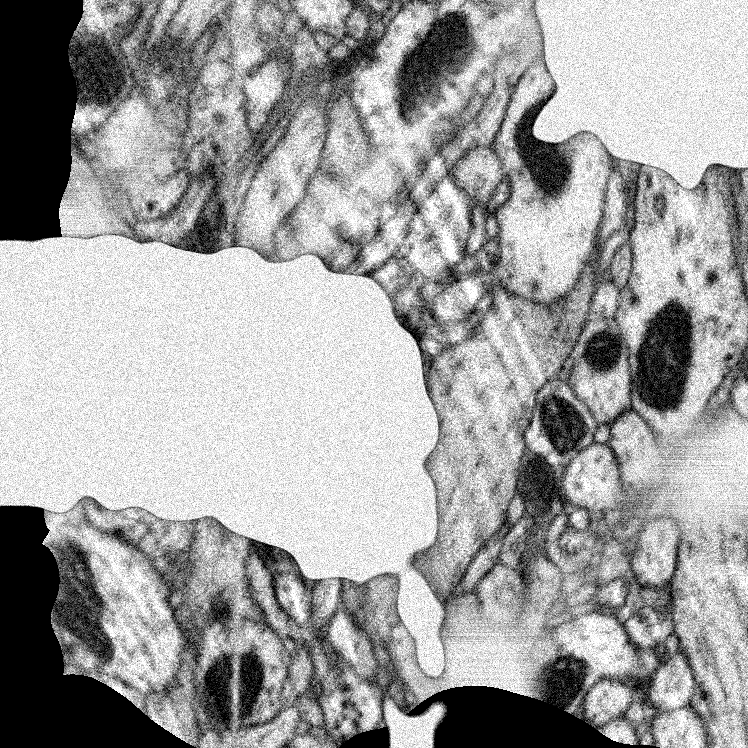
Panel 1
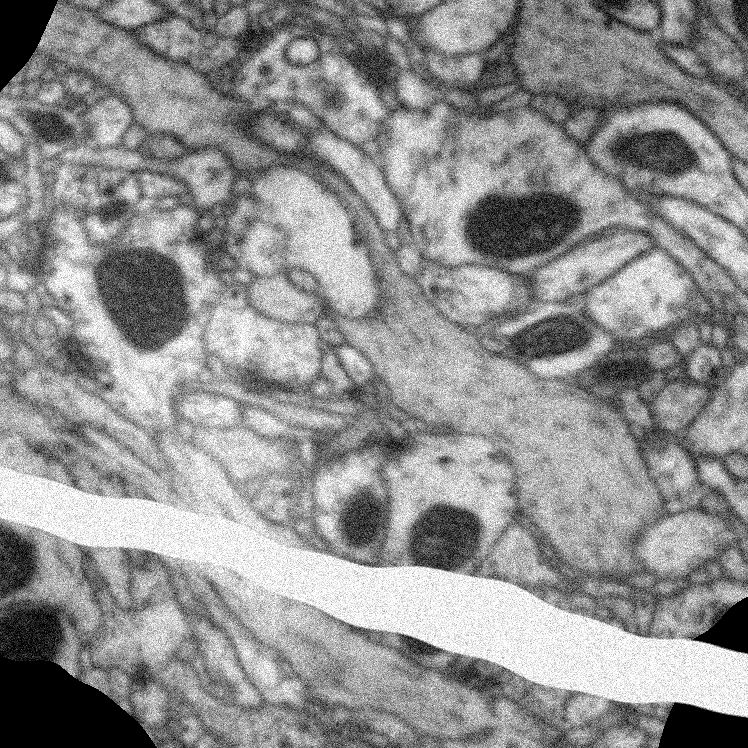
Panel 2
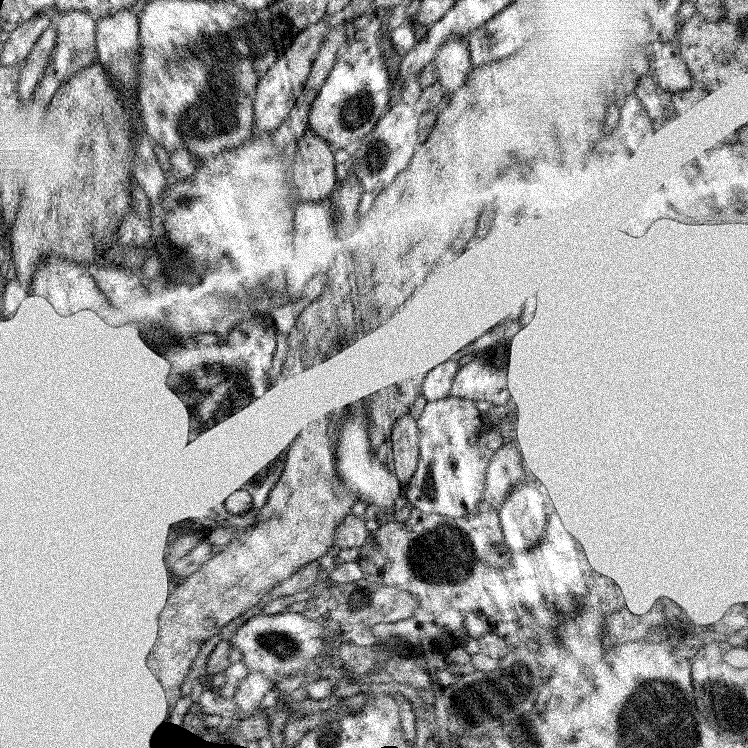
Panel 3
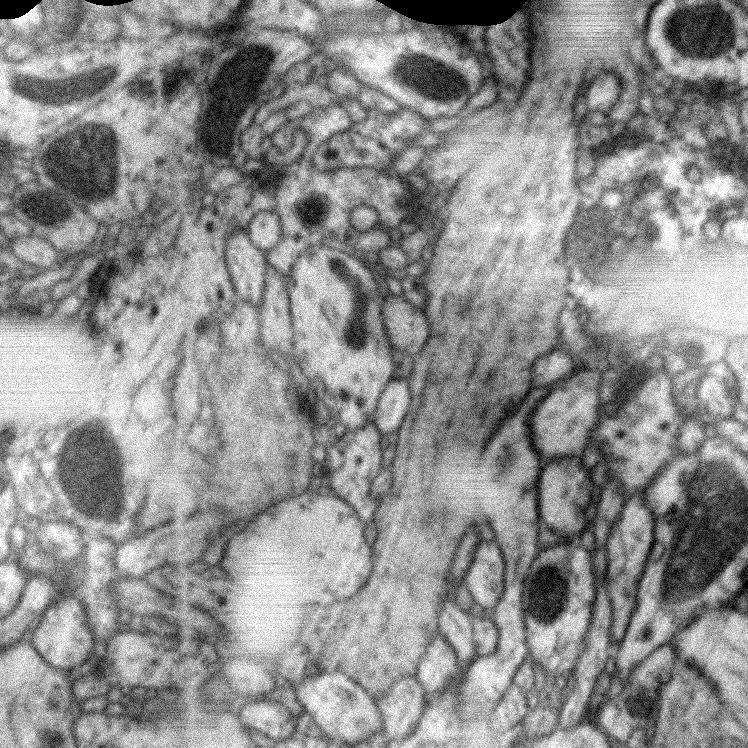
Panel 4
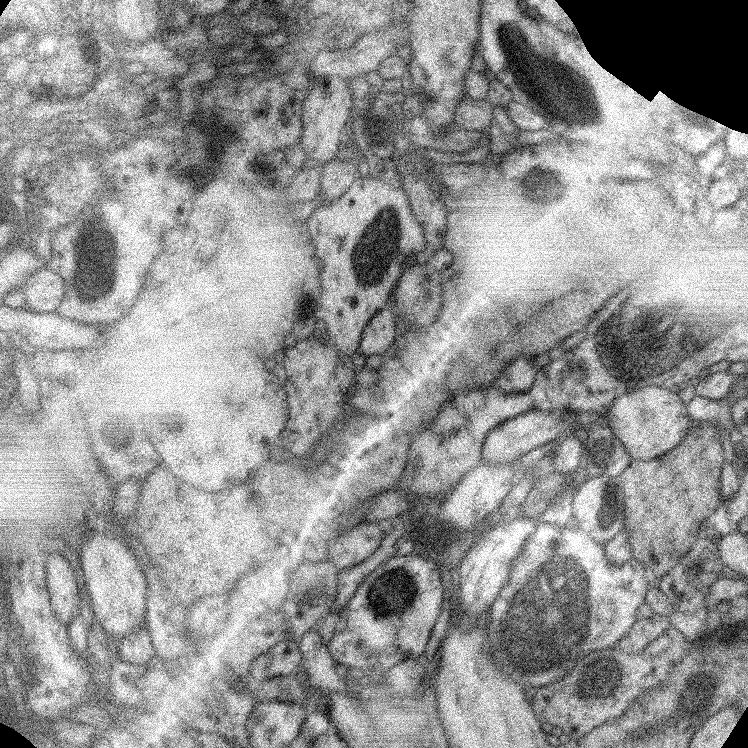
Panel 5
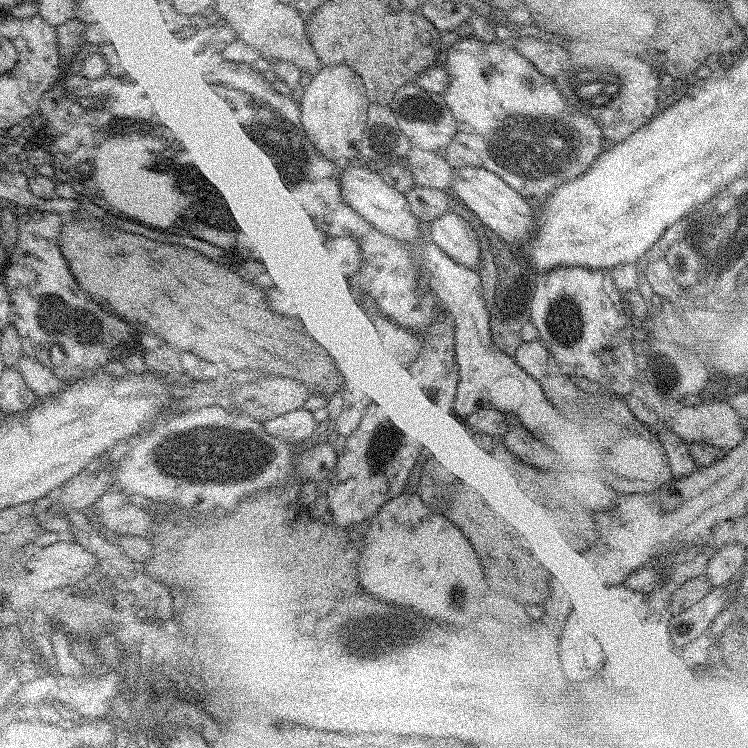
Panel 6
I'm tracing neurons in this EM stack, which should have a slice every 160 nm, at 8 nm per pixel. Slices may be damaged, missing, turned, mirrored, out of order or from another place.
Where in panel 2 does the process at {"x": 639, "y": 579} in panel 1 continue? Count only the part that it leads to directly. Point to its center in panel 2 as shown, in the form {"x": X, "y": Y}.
{"x": 726, "y": 241}

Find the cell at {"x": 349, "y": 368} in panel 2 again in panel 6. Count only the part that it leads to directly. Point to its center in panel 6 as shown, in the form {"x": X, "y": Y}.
{"x": 297, "y": 425}

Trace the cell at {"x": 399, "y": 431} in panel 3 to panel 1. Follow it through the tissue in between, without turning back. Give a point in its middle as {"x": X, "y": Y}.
{"x": 481, "y": 172}

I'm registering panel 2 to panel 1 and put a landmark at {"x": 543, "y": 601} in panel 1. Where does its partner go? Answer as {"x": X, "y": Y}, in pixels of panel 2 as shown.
{"x": 736, "y": 404}

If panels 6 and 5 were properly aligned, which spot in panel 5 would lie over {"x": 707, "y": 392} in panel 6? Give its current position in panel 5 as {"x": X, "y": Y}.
{"x": 308, "y": 720}

